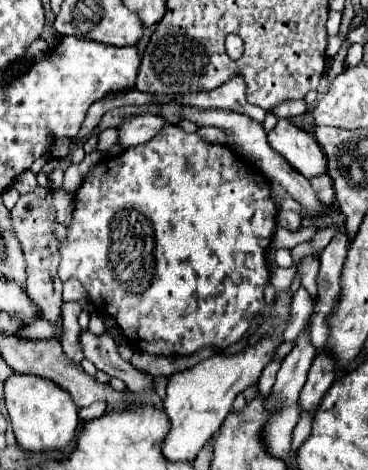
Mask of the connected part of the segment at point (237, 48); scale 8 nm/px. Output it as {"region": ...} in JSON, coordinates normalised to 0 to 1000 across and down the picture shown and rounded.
{"region":[[[625,72],[614,79],[611,102],[622,121],[628,121],[633,130],[641,130],[660,115],[660,85],[647,74]]]}

